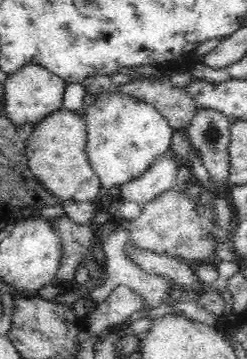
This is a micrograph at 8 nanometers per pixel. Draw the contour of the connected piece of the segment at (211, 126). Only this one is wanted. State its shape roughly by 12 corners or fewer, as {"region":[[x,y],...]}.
{"region":[[198,108],[184,129],[211,181],[228,186],[231,126]]}

